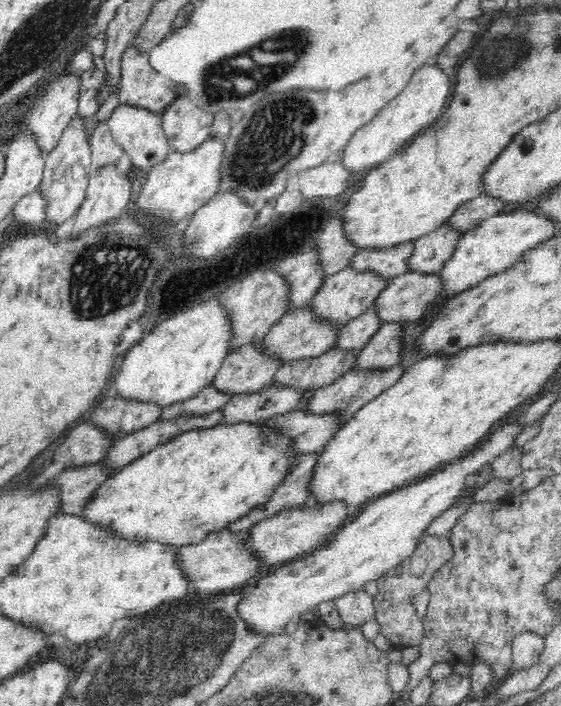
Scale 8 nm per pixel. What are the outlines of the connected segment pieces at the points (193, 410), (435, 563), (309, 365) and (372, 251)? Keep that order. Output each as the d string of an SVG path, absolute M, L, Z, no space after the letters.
M210 383L193 398L186 401L177 401L162 410L162 419L172 419L177 415L208 413L215 409L224 407L236 394L232 391L222 391Z
M446 535L443 536L422 536L419 542L414 546L414 550L404 558L404 561L377 578L378 591L374 597L375 619L380 624L380 634L391 642L391 644L404 644L407 647L420 645L426 634L423 619L416 615L416 608L410 603L410 598L419 594L428 588L429 582L435 572L452 556L452 547Z
M334 344L318 356L306 357L304 360L302 358L292 358L292 360L286 361L284 366L276 373L275 380L281 382L282 385L290 385L300 389L310 389L312 391L320 389L334 382L338 376L342 376L351 368L356 367L362 351L362 348L358 350L357 348L344 348L339 344Z
M410 238L392 246L368 246L360 249L352 259L353 266L359 270L373 268L383 276L400 276L412 270L411 256L418 238Z

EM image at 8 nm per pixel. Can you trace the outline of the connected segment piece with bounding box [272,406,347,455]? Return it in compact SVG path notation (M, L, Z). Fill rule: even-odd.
M303 406L278 414L272 420L276 427L282 427L286 433L293 434L298 453L304 455L326 449L330 439L341 430L346 422L344 411L329 410L326 413L314 413Z

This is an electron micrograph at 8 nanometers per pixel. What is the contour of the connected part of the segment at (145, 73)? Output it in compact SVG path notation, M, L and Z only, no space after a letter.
M127 48L120 56L119 105L162 114L175 99L173 86L150 69L146 54Z

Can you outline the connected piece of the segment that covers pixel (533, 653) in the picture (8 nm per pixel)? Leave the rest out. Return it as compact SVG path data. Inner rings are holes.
M526 630L511 640L511 656L513 672L529 669L535 665L545 647L545 637Z

